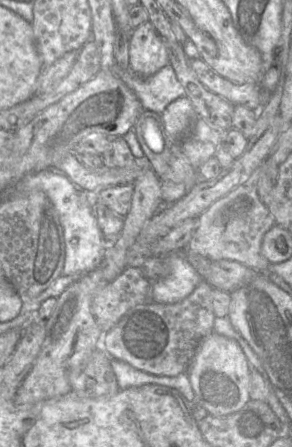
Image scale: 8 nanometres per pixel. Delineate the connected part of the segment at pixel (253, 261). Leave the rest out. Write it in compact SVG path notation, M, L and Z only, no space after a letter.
M260 167L242 185L236 187L224 197L215 201L205 212L197 218L197 228L187 245L188 252L194 252L211 260L231 260L241 263L258 273L267 273L270 262L261 251L262 240L268 230L275 224L275 220L258 194L258 180Z

